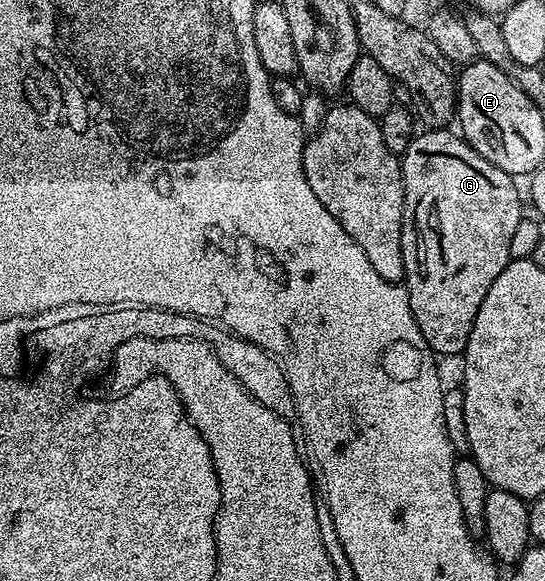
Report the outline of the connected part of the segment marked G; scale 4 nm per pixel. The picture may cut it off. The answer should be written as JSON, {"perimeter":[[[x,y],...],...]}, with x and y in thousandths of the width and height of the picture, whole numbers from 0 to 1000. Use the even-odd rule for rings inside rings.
{"perimeter":[[[782,220],[778,224],[782,225],[776,231],[774,225],[761,229],[760,238],[749,248],[745,263],[734,272],[738,315],[741,317],[741,372],[738,373],[738,439],[745,463],[741,491],[756,523],[756,544],[763,551],[771,571],[778,571],[778,585],[789,594],[789,601],[804,613],[811,613],[811,609],[846,611],[859,592],[859,578],[866,571],[873,537],[881,537],[881,523],[888,523],[888,509],[895,509],[895,496],[903,496],[903,482],[910,482],[910,475],[917,475],[917,468],[925,468],[928,456],[939,449],[936,441],[939,404],[947,399],[947,386],[954,386],[961,373],[961,363],[958,363],[961,341],[960,336],[958,341],[950,336],[939,301],[910,289],[910,282],[888,275],[888,269],[881,269],[881,262],[866,256],[853,238],[839,229],[824,231],[824,222],[818,220]]]}

